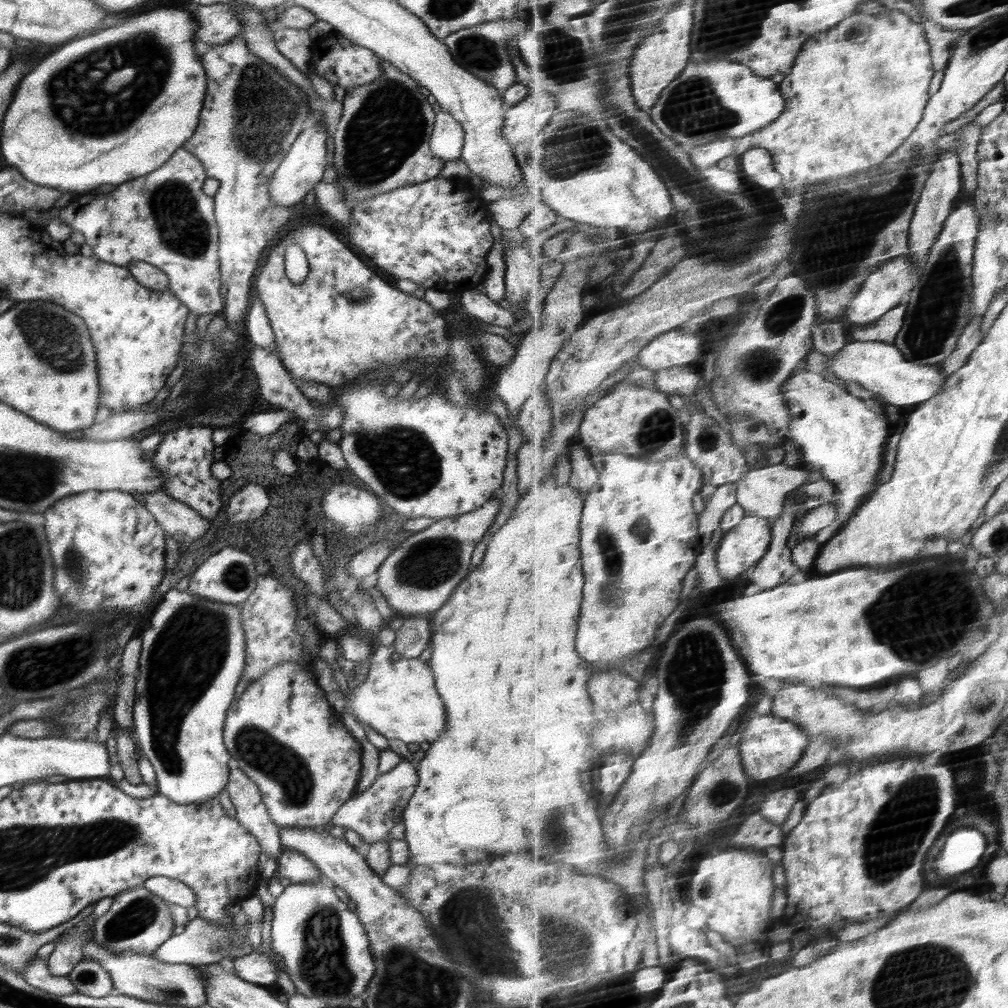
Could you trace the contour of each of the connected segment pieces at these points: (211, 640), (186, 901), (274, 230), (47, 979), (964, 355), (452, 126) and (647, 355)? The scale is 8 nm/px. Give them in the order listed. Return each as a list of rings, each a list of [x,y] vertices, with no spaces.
[[[171,588],[164,593],[164,598],[153,607],[149,616],[144,620],[142,628],[142,644],[141,655],[139,658],[139,671],[136,681],[136,700],[132,718],[134,718],[134,730],[132,734],[135,737],[138,752],[144,755],[154,768],[156,774],[157,792],[171,802],[176,802],[180,805],[188,805],[193,803],[203,804],[225,789],[228,783],[229,768],[228,761],[231,756],[224,746],[224,723],[226,723],[226,713],[228,707],[236,700],[240,688],[242,687],[242,677],[244,666],[246,666],[246,635],[242,628],[240,620],[240,606],[228,604],[218,601],[210,601],[198,595],[190,594],[188,591],[180,591],[176,588]]]
[[[152,876],[144,881],[143,887],[152,894],[187,909],[197,904],[196,894],[192,892],[192,888],[173,878]]]
[[[236,35],[221,45],[212,45],[205,54],[200,55],[200,62],[206,70],[206,95],[200,113],[200,120],[190,139],[184,142],[184,148],[196,155],[205,166],[208,177],[220,182],[214,198],[214,216],[218,224],[218,258],[220,258],[220,276],[224,283],[224,307],[228,329],[237,334],[235,347],[242,344],[245,333],[244,317],[249,308],[251,293],[254,289],[255,275],[272,246],[272,240],[278,238],[280,226],[288,226],[292,214],[302,214],[302,208],[276,206],[268,196],[268,183],[278,169],[278,165],[296,141],[302,125],[310,115],[307,99],[302,92],[289,84],[284,76],[276,72],[270,64],[260,60],[248,50],[244,37]]]
[[[38,954],[22,970],[22,976],[30,986],[52,994],[58,994],[58,996],[77,993],[76,987],[74,987],[74,984],[67,976],[55,977],[48,972],[46,960],[40,958]]]
[[[985,316],[974,317],[971,324],[966,328],[955,354],[952,354],[952,357],[940,364],[949,377],[967,366],[970,358],[973,357],[974,351],[982,345],[985,340],[984,320]]]
[[[438,110],[435,114],[433,133],[429,140],[432,153],[440,159],[456,160],[460,158],[464,140],[464,129],[460,121],[448,111]]]
[[[680,329],[672,330],[656,338],[641,352],[639,365],[656,372],[696,362],[700,354],[702,340],[698,333],[686,334]]]

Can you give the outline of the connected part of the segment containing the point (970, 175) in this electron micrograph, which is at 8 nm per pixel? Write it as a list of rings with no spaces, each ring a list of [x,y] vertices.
[[[976,121],[965,126],[961,131],[942,135],[936,146],[942,151],[958,147],[960,149],[960,159],[963,164],[964,190],[968,194],[974,194],[979,187],[979,148],[982,143],[982,131],[984,127]]]

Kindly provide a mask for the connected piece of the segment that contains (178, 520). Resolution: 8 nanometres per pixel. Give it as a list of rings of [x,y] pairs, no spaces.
[[[163,490],[144,495],[144,506],[164,528],[166,535],[182,536],[189,544],[194,544],[212,526],[210,519],[202,517],[192,507],[172,498]]]

